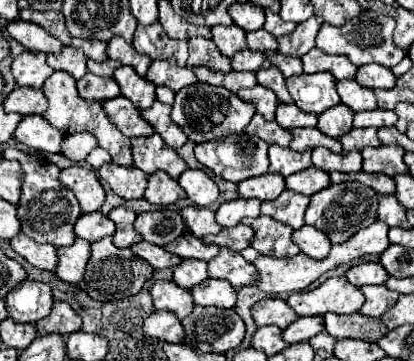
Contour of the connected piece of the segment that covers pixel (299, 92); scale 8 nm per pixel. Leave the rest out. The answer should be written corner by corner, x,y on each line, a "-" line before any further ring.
323,71
323,73
313,73
313,75
297,75
287,79
287,89
299,109
305,113
315,113
321,115
329,107
341,103
339,93
335,89
337,79

